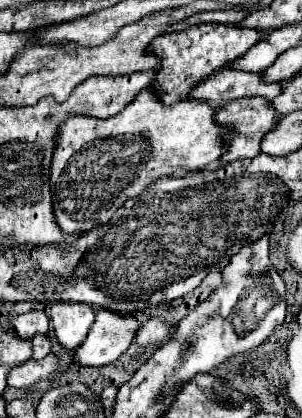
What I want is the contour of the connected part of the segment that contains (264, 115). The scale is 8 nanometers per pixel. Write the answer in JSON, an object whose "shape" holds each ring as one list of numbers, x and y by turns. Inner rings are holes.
{"shape":[[250,97,250,99,244,99,244,101,228,101,224,103,216,115,214,115,214,121,222,127,228,127,232,131,232,137,230,137,230,145,228,149,224,151,224,155,220,157,220,165,226,165,226,163,232,163,232,161,238,161,238,159,252,159,260,153,260,137,264,133,268,133,268,127,276,125,280,117,276,117,276,113,272,113,272,105,268,105,268,101,264,101,262,97]]}

